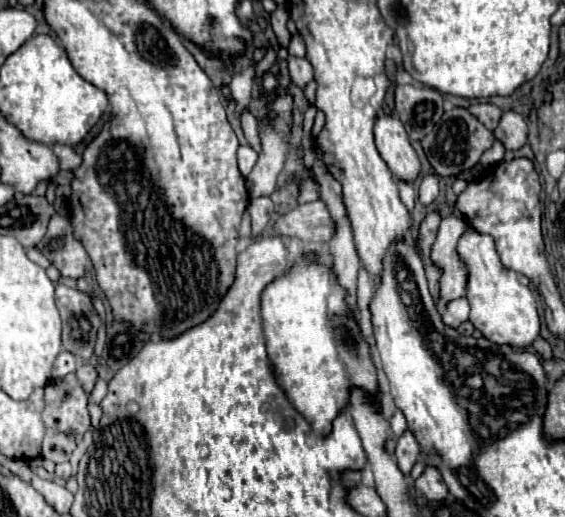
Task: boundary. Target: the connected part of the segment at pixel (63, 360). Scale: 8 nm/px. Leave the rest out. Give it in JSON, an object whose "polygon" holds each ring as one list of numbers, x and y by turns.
{"polygon":[[63,351,63,353,55,359,53,377,65,377,67,373,73,373,73,371,77,371,77,359,75,359,73,353]]}

